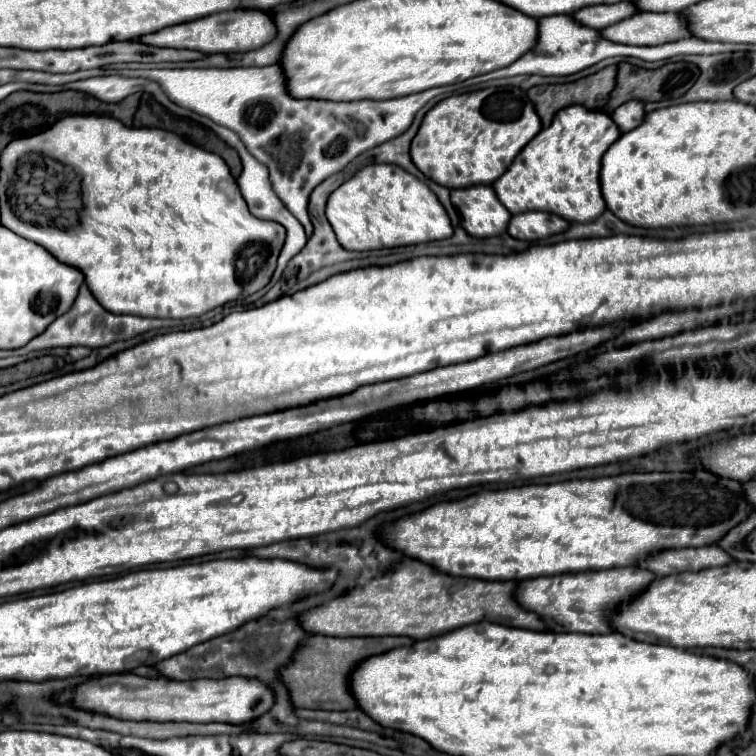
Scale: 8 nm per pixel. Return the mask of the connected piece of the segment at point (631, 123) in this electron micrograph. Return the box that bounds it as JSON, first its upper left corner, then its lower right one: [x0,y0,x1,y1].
[612,101,644,133]

